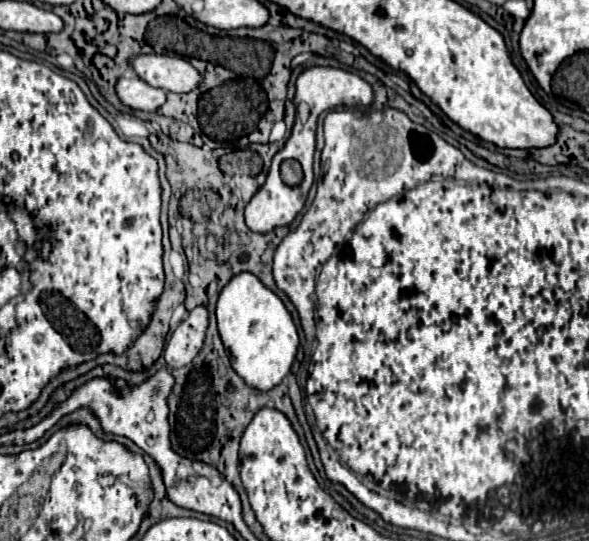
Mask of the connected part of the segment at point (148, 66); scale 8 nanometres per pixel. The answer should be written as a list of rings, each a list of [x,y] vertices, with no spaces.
[[[137,54],[129,64],[141,80],[167,92],[191,92],[201,84],[201,74],[181,56]]]

